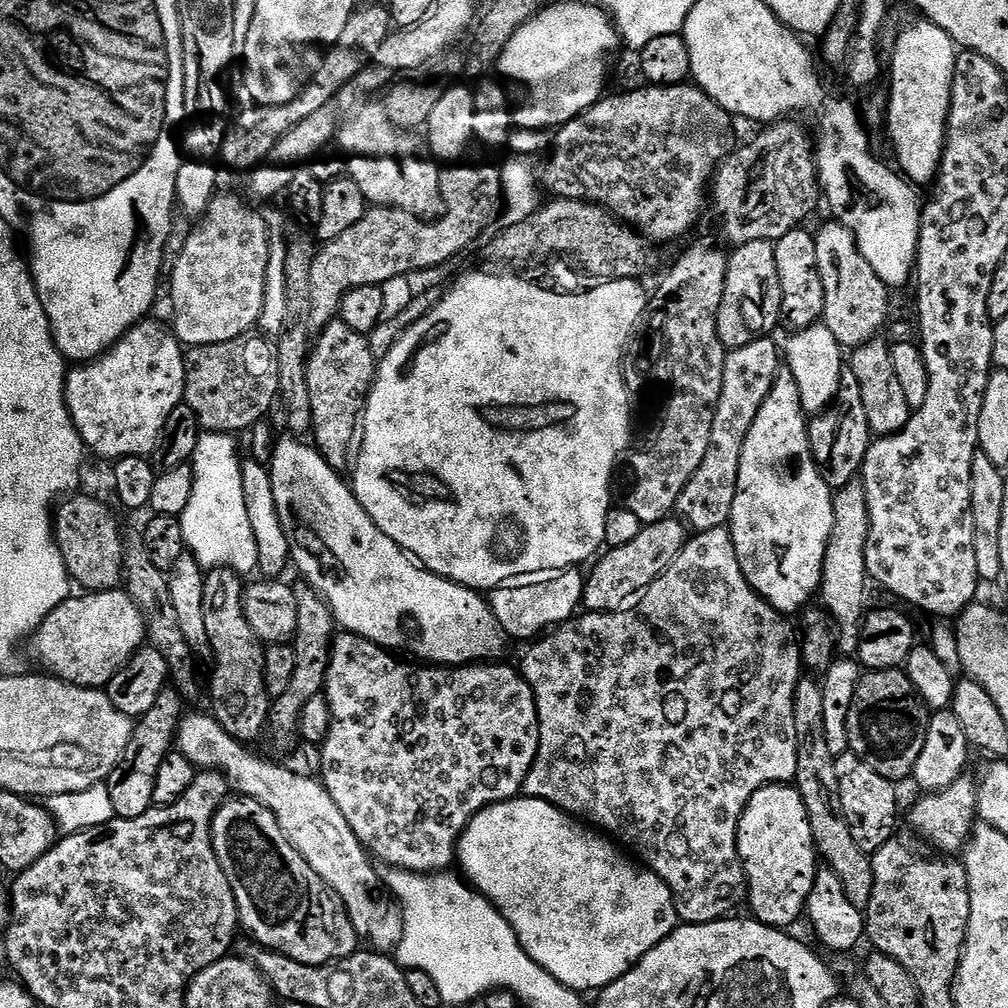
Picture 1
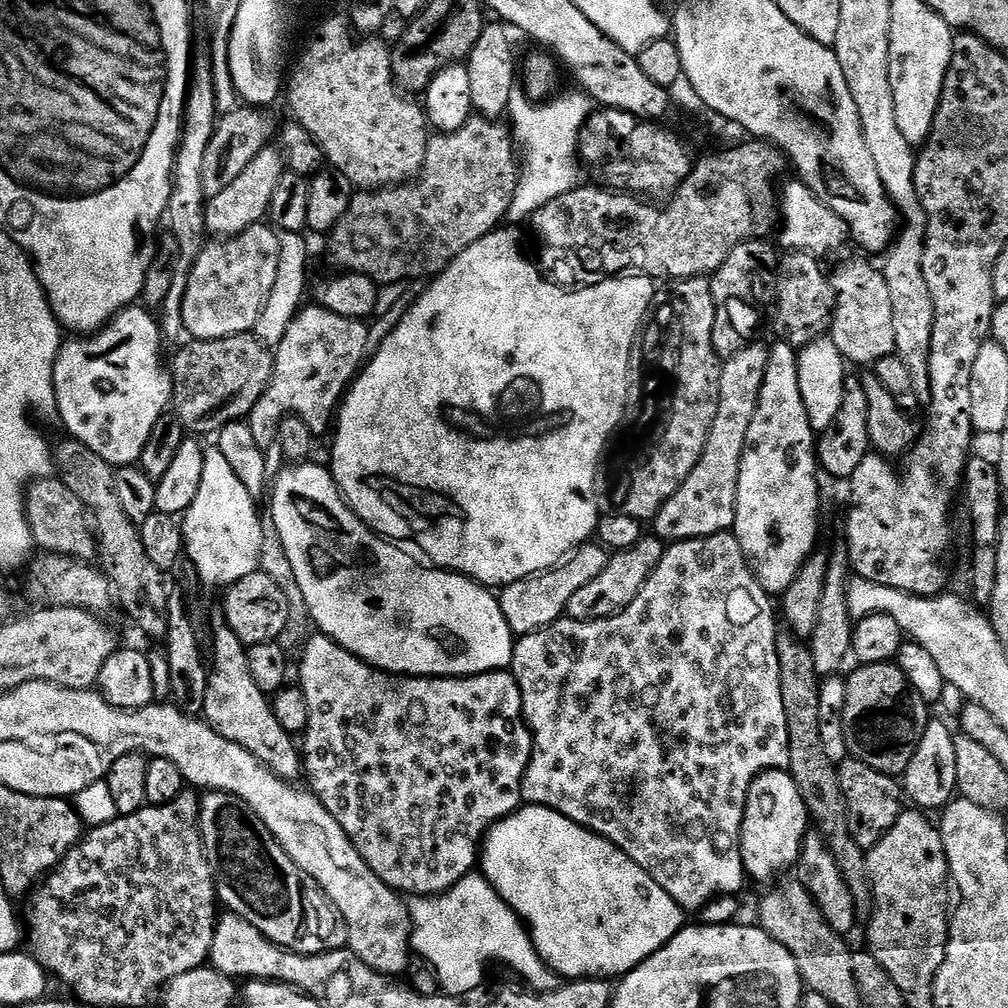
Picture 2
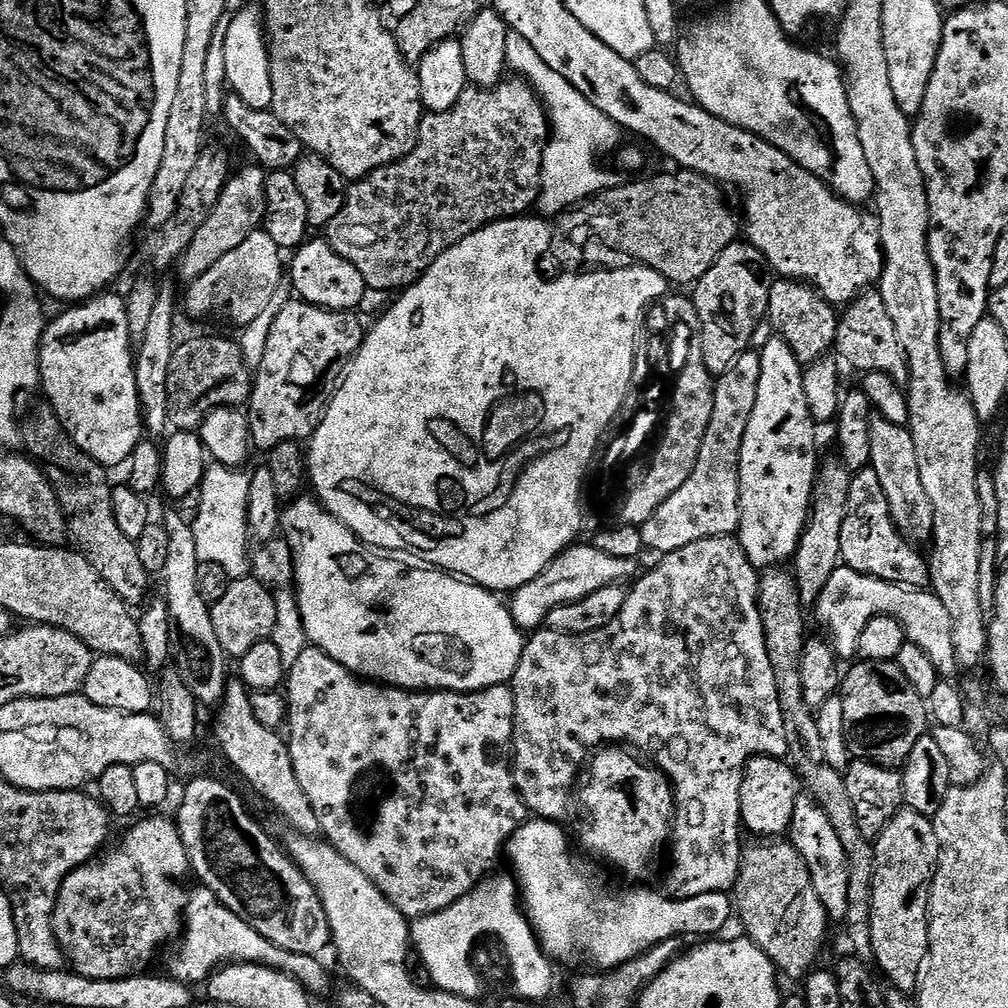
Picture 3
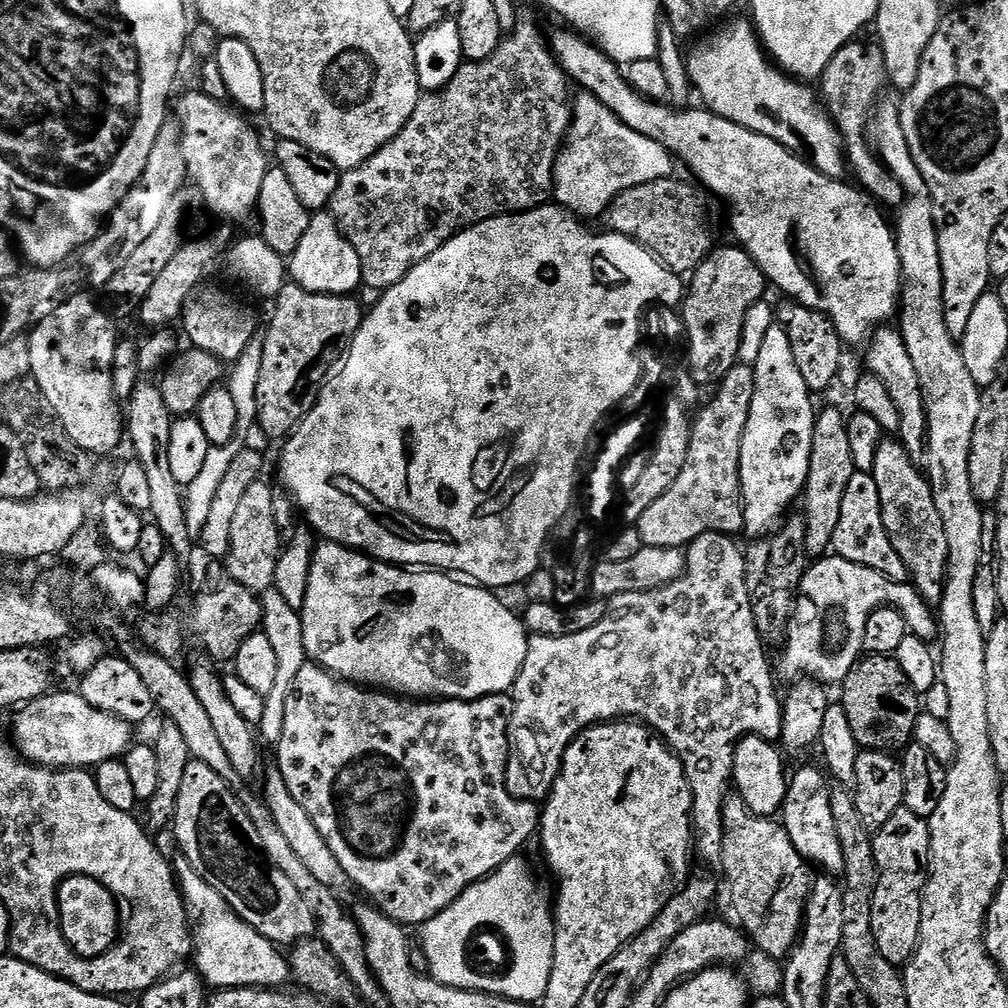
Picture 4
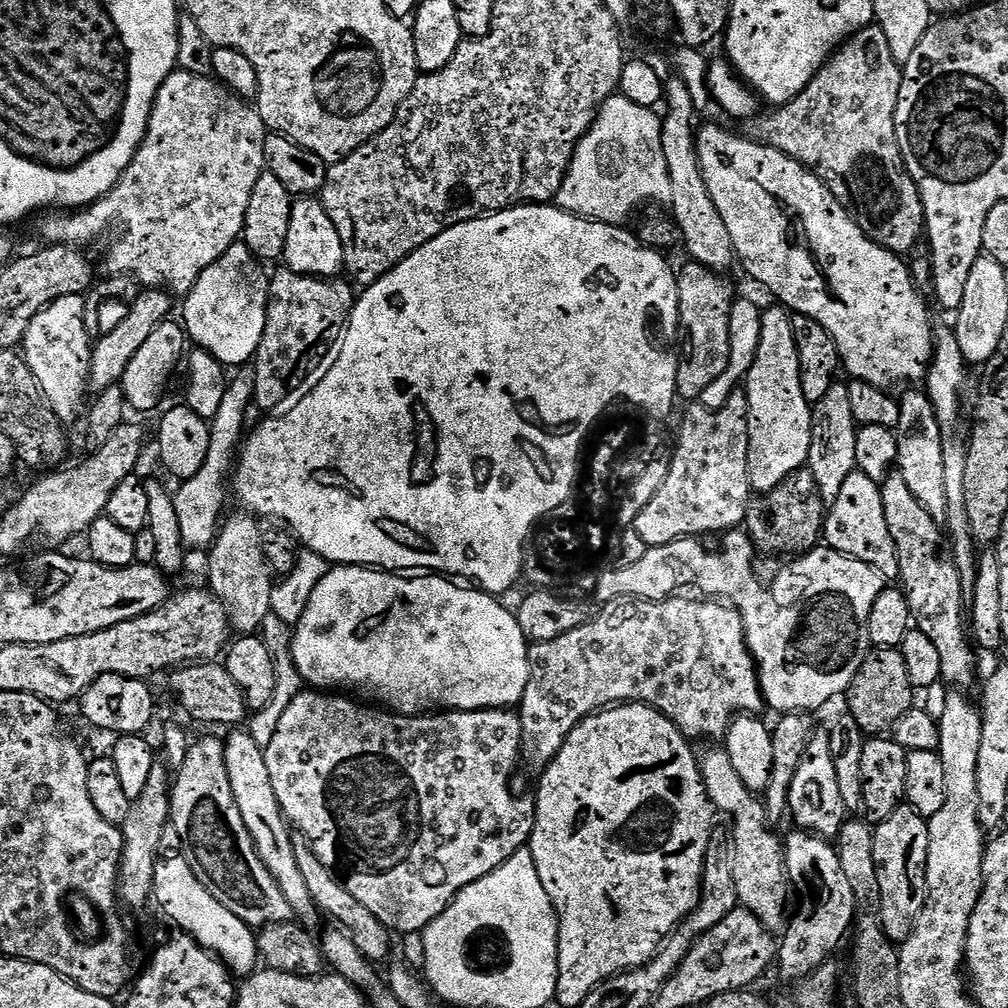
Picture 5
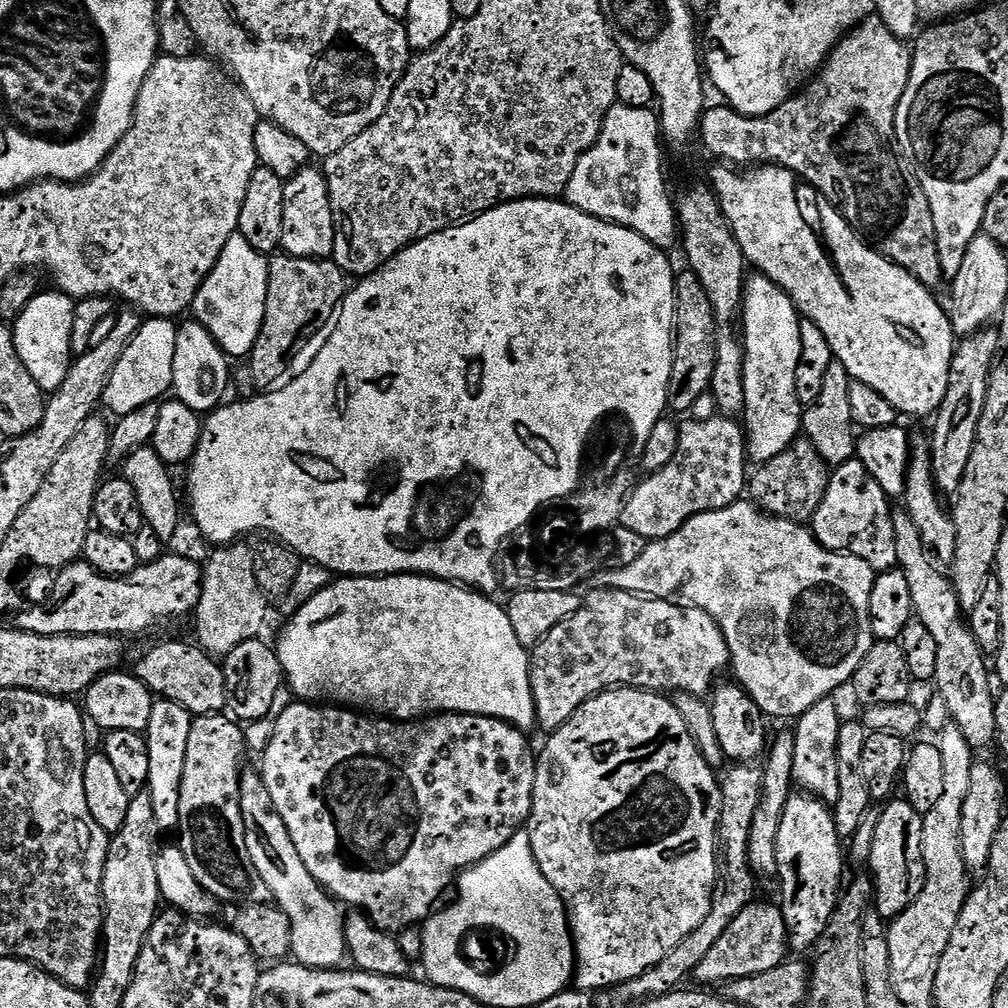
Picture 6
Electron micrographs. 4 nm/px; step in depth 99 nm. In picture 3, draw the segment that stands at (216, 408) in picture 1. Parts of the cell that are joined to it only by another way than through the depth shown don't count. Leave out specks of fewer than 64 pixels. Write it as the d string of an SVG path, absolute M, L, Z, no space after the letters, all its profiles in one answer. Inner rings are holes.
M222 336L181 341L171 355L167 378L167 418L175 431L197 431L216 408L243 407L252 395L253 373L244 362L239 343Z

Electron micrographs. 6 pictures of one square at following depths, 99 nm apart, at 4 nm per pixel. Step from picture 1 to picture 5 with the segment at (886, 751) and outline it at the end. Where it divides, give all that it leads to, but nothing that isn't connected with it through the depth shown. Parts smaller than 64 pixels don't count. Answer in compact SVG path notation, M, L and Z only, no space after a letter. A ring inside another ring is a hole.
M873 647L871 651L865 660L863 657L856 665L856 673L846 693L846 712L854 718L854 722L858 722L865 737L880 738L891 733L898 718L914 707L914 689L910 673L906 671L906 658L902 658L899 648Z

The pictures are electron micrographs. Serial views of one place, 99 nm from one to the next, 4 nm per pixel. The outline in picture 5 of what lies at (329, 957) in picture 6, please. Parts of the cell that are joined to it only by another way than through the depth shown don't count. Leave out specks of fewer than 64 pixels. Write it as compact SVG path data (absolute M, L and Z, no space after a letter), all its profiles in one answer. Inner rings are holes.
M248 730L229 732L232 733L224 740L226 774L230 774L230 790L234 794L234 802L238 802L238 814L242 814L242 822L246 822L246 830L250 830L250 838L266 870L270 870L274 882L278 882L278 886L286 894L286 900L290 902L295 919L304 928L315 929L315 924L322 919L322 916L310 894L309 887L306 886L305 879L302 878L301 871L298 870L298 861L294 858L292 844L294 832L280 809L278 794L274 794L264 750L255 742Z

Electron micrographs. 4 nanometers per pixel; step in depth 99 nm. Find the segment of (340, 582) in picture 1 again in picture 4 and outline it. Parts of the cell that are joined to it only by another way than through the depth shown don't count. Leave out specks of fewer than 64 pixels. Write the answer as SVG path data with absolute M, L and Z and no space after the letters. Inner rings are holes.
M320 542L315 545L315 552L310 566L309 586L306 587L305 604L300 612L302 630L305 631L305 650L307 659L320 665L333 676L348 680L351 684L367 686L372 690L383 690L401 698L439 698L441 700L477 700L483 696L499 696L507 693L516 683L522 670L522 662L526 658L529 633L524 627L524 621L516 616L499 600L495 591L472 582L465 582L452 574L439 570L409 570L404 566L385 564L382 560L373 560L358 552L344 547L343 544Z

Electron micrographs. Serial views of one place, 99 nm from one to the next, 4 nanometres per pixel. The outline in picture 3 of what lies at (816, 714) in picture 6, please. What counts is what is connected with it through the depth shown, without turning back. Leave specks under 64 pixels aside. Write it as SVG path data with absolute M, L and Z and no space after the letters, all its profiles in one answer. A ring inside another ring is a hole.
M801 794L796 797L794 818L786 836L794 850L798 850L802 862L806 862L810 882L814 882L814 894L818 894L818 902L822 902L829 921L844 921L846 910L850 907L850 862L830 818L826 818L826 810L822 810L813 796Z

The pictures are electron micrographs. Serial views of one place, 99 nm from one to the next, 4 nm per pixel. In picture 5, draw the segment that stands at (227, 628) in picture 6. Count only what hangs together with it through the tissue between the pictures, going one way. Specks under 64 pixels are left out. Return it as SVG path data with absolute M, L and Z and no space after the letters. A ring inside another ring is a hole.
M238 510L221 525L208 555L208 586L227 606L229 623L237 633L257 633L264 618L271 613L274 574L261 548L259 521L248 511Z

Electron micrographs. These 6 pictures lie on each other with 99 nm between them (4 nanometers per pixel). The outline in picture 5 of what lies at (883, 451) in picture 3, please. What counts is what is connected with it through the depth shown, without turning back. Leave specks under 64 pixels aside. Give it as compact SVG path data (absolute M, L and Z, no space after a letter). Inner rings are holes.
M898 474L884 479L880 493L882 510L886 510L886 527L890 529L890 538L894 538L894 550L898 554L898 584L908 598L915 627L934 642L942 658L944 684L966 690L976 676L977 653L966 623L966 593L962 590L956 561L946 547L945 533Z

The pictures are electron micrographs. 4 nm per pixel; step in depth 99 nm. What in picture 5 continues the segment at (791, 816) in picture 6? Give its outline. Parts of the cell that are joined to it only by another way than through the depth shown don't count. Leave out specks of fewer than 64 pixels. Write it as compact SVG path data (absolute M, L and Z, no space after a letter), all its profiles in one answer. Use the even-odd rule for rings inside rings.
M792 830L789 836L784 840L784 857L786 858L786 866L788 867L788 878L790 881L791 891L794 893L794 907L790 912L790 919L787 928L784 929L778 940L778 968L780 964L780 972L786 979L791 982L799 982L806 979L814 970L818 970L818 966L822 966L826 961L833 959L840 948L840 943L845 943L846 937L851 933L853 923L856 918L856 899L854 898L854 890L850 890L850 882L846 879L846 870L842 870L842 862L838 858L835 847L823 836L817 836L807 830Z

